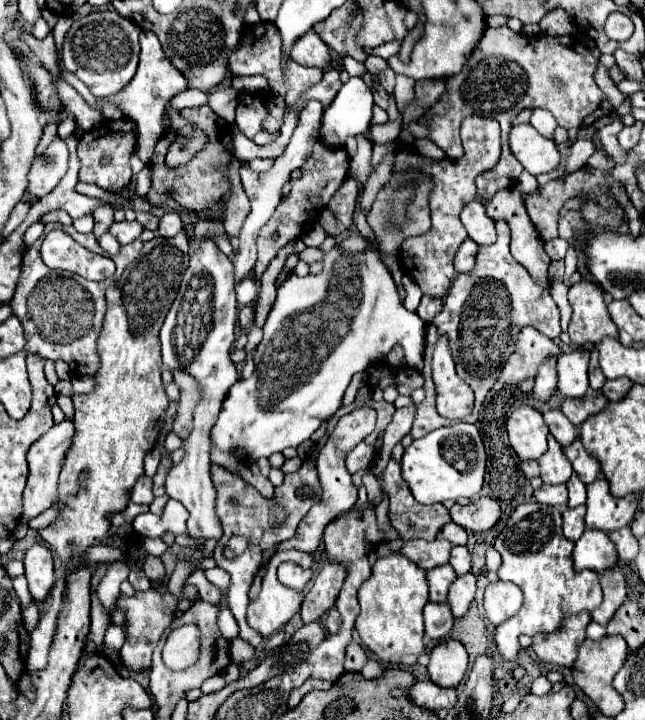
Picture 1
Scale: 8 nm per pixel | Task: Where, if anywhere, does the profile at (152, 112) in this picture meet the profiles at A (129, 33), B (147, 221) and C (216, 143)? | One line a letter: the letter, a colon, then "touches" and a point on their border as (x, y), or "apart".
A: touches (136, 68)
B: apart
C: touches (154, 147)

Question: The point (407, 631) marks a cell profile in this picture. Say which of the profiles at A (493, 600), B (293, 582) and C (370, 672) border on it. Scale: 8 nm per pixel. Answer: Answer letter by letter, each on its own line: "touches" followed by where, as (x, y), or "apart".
A: apart
B: apart
C: touches (378, 660)

